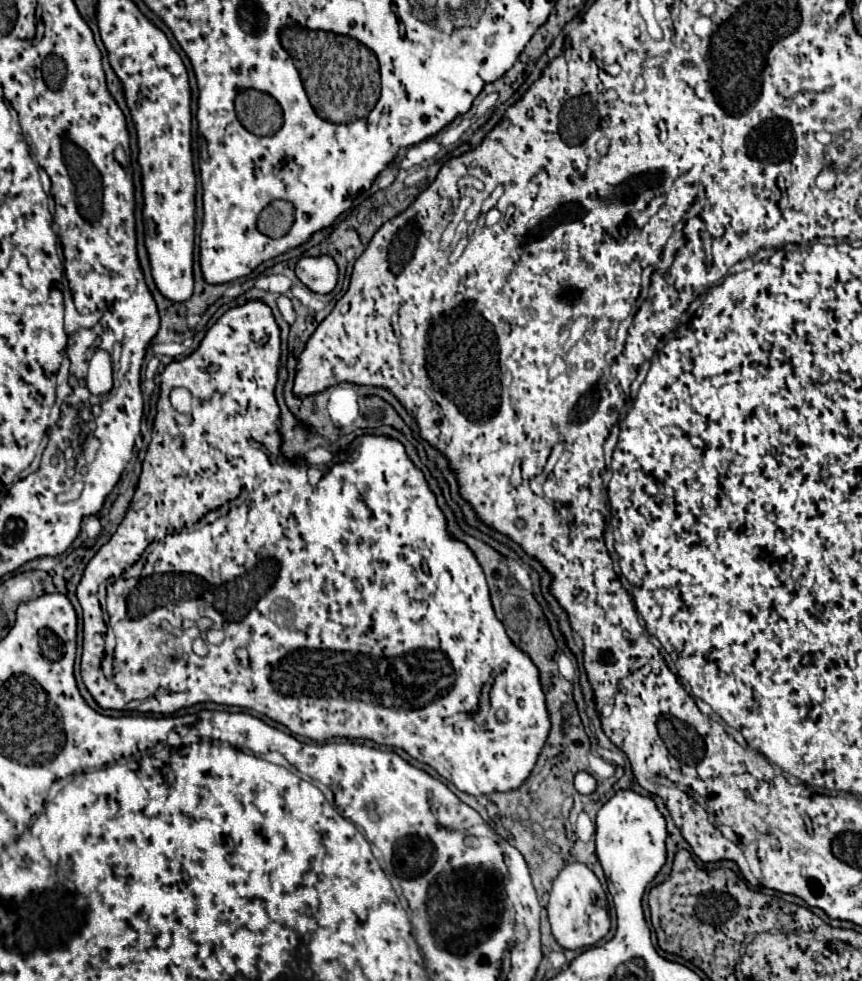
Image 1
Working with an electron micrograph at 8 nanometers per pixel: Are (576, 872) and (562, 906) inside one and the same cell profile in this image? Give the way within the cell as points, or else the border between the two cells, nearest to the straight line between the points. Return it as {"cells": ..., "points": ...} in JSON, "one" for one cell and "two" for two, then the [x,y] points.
{"cells":"one","points":[[564,889]]}

